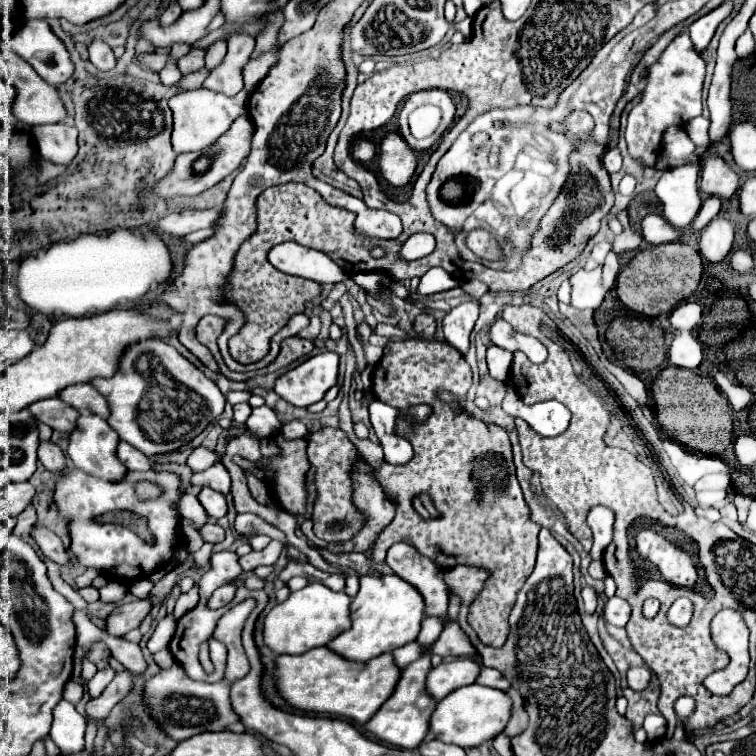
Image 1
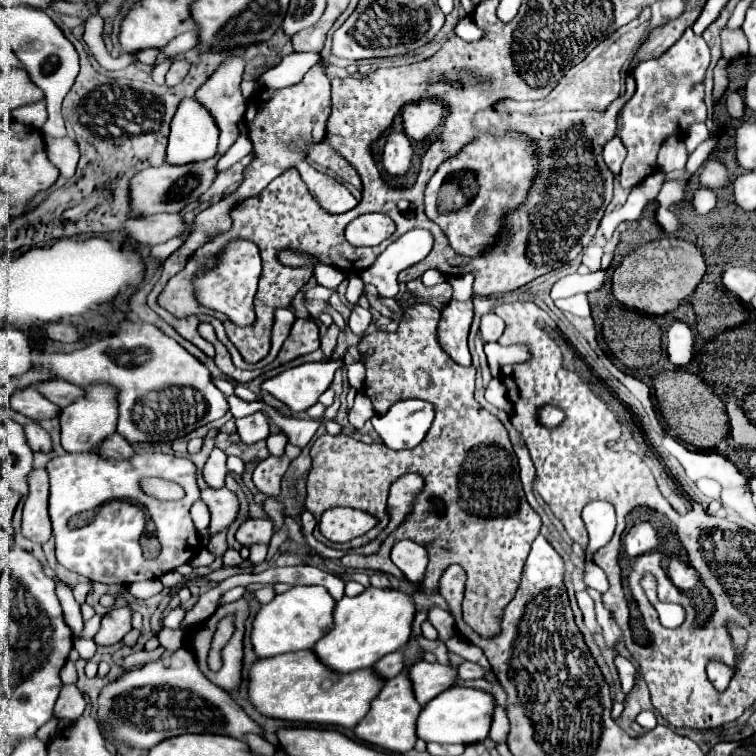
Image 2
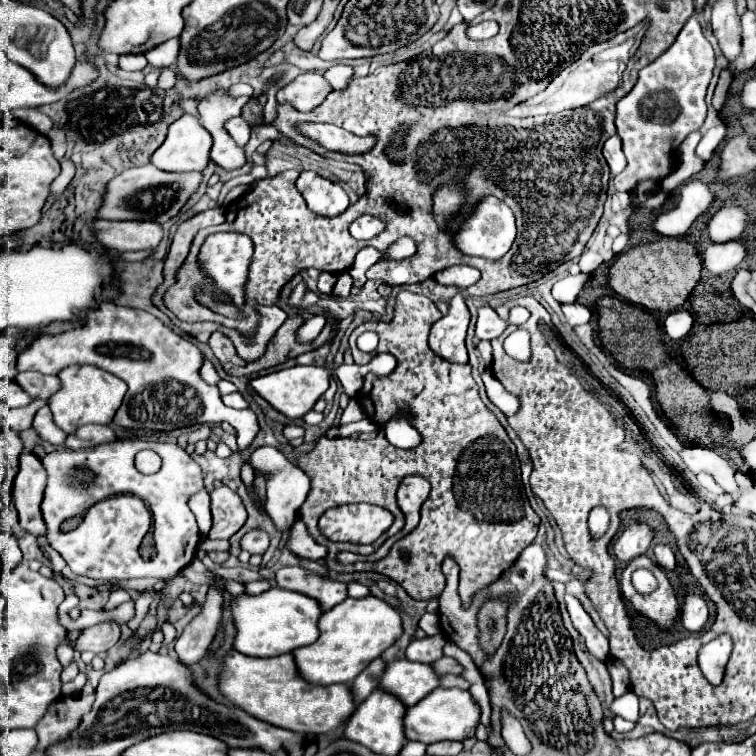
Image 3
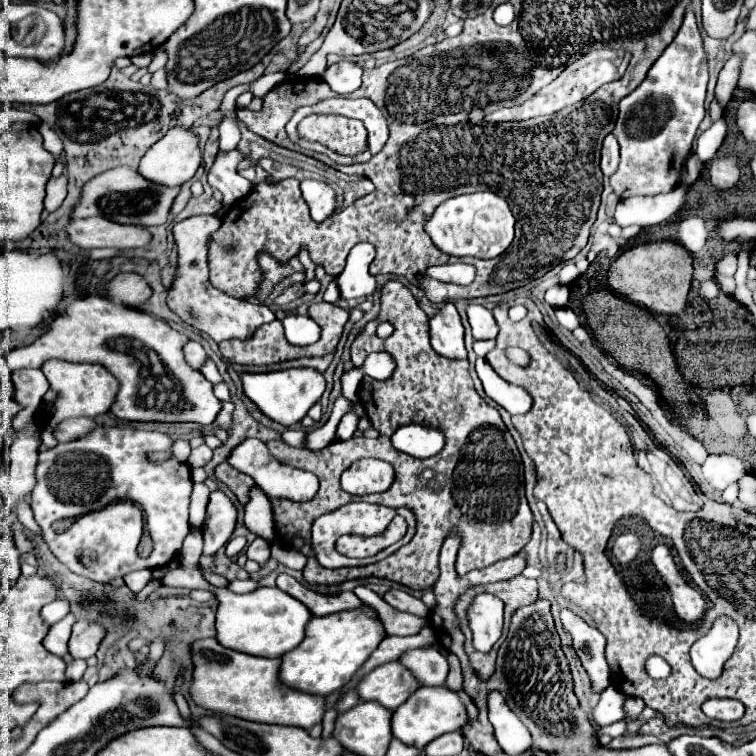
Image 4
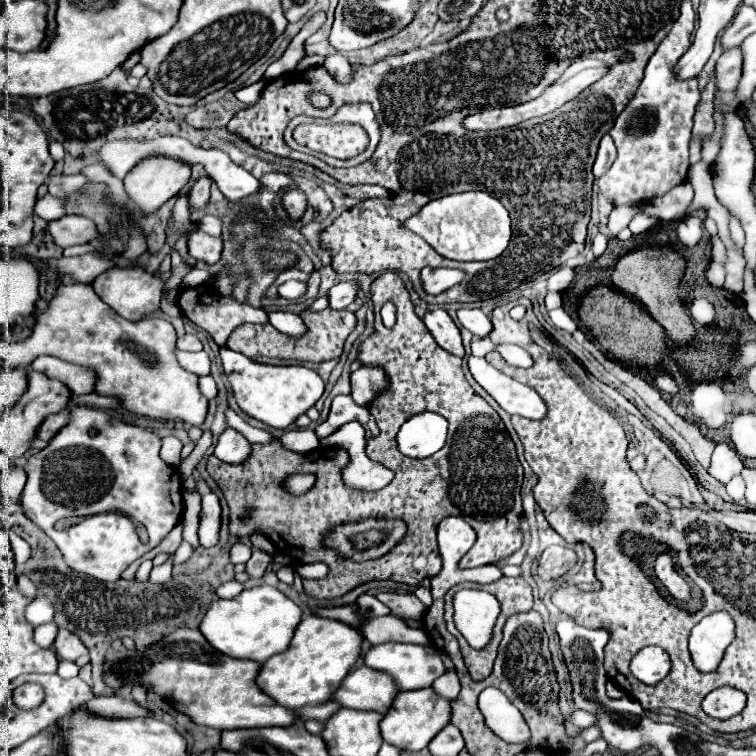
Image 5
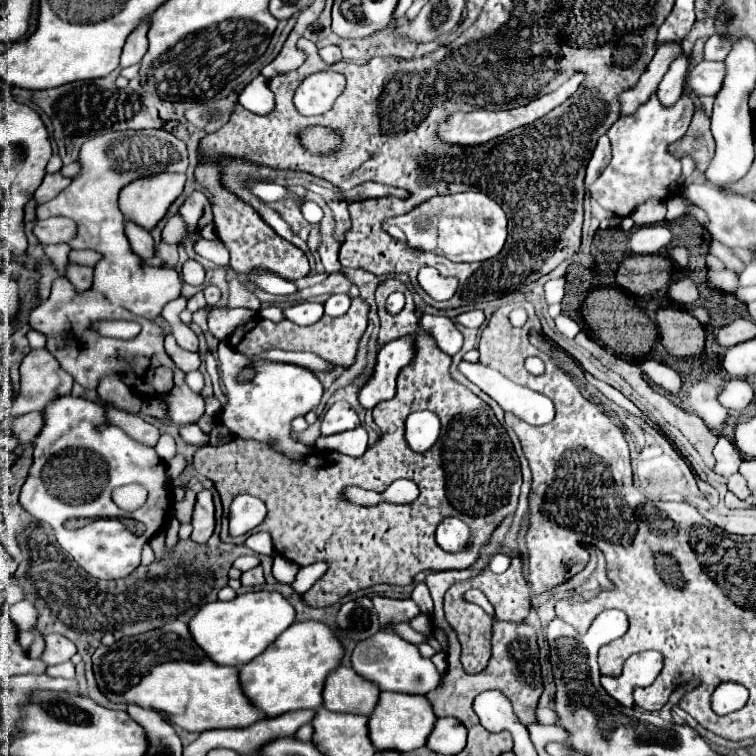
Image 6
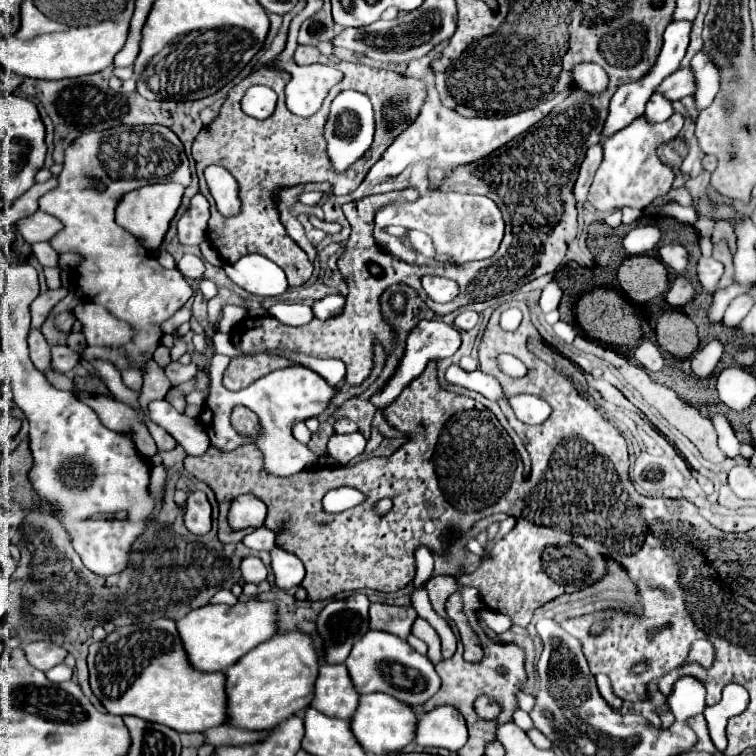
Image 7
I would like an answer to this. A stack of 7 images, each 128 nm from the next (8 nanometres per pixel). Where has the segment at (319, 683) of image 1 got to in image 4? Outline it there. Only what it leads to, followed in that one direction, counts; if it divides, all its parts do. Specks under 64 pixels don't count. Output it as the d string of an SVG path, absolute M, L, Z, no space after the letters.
M214 638L194 640L190 648L192 648L192 664L194 664L190 698L200 708L220 716L228 714L250 722L284 724L284 726L298 726L306 730L322 722L322 714L324 714L322 696L302 694L284 686L280 688L280 682L276 678L276 672L280 668L278 658L258 658L236 650L228 650L220 646Z

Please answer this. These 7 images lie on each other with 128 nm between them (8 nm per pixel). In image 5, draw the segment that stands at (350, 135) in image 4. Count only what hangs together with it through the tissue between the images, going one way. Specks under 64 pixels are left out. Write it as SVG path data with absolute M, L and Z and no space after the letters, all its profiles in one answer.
M301 124L295 128L293 137L313 151L342 160L357 156L368 144L366 132L350 124Z

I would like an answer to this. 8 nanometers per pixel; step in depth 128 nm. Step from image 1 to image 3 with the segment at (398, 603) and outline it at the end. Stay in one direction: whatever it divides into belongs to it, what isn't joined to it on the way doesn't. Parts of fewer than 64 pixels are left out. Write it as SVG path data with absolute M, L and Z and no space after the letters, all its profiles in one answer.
M366 596L360 600L346 598L342 604L328 612L322 612L318 620L320 638L308 646L296 648L292 652L298 668L298 676L316 686L330 684L350 684L374 658L378 658L390 644L402 634L402 622L398 612L376 596Z

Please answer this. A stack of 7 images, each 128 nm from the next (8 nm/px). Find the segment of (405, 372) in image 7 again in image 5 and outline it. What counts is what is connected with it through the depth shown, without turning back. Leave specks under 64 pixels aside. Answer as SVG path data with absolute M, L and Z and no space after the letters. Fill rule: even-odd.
M426 312L424 316L426 328L432 332L436 342L450 354L454 356L464 356L464 346L462 346L462 336L458 326L452 322L452 318L446 312ZM360 366L352 376L352 398L360 406L370 406L380 392L388 390L388 378L380 366Z

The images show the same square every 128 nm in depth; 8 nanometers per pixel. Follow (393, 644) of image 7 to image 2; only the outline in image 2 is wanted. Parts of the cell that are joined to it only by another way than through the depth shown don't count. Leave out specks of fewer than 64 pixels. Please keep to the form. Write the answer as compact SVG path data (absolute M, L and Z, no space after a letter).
M462 662L456 670L458 670L462 680L472 680L472 678L482 678L484 676L484 670L478 664L472 664L472 662Z

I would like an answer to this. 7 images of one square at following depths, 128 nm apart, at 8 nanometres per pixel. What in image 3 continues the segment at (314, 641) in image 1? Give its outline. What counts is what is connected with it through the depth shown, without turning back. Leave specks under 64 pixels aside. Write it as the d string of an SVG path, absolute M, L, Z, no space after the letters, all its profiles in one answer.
M270 588L268 592L262 592L258 596L248 596L248 594L234 596L230 608L236 626L234 650L246 656L260 656L260 658L280 656L292 652L294 648L308 646L318 638L316 622L322 610L316 600L304 594L282 588Z

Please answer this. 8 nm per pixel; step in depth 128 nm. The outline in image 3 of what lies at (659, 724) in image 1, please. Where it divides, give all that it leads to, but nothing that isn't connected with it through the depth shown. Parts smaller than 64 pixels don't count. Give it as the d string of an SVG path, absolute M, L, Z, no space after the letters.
M626 692L624 696L614 698L614 702L608 706L612 716L620 716L630 722L638 722L638 696L632 692Z

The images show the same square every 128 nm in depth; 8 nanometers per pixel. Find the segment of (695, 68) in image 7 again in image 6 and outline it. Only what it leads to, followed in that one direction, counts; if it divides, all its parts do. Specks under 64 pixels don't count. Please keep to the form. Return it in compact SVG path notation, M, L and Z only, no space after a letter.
M714 34L706 40L704 44L704 60L714 60L714 62L724 62L724 58L728 56L730 52L730 42L724 40L722 36Z

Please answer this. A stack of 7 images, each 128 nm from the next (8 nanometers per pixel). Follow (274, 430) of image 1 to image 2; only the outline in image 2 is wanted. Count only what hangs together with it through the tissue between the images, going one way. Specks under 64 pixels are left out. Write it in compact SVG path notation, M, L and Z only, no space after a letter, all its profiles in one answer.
M256 412L248 418L238 418L236 430L244 444L254 444L258 440L266 440L268 438L268 418L262 412Z

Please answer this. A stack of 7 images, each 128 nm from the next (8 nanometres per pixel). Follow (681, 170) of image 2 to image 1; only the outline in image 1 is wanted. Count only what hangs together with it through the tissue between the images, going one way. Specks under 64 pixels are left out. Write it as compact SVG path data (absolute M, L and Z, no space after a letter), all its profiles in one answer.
M672 126L664 132L664 154L668 156L672 168L684 166L684 162L688 160L688 154L692 154L694 150L696 146L690 142L684 128Z

